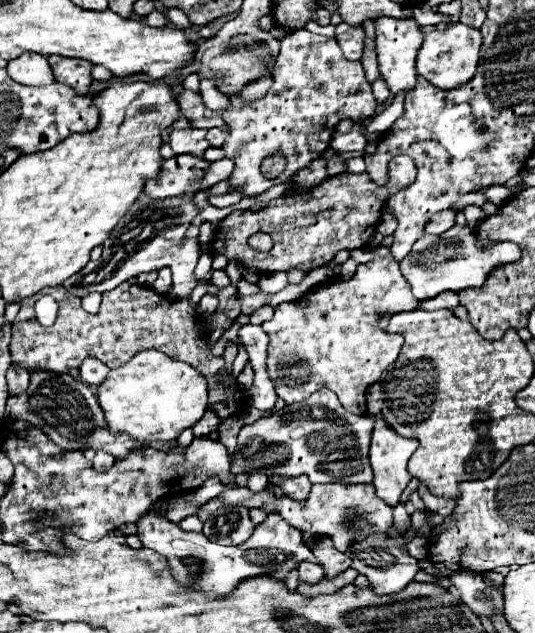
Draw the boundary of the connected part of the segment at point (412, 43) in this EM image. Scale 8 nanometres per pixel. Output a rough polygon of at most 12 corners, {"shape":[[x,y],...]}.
{"shape":[[415,18],[375,20],[389,90],[415,88],[423,32]]}

